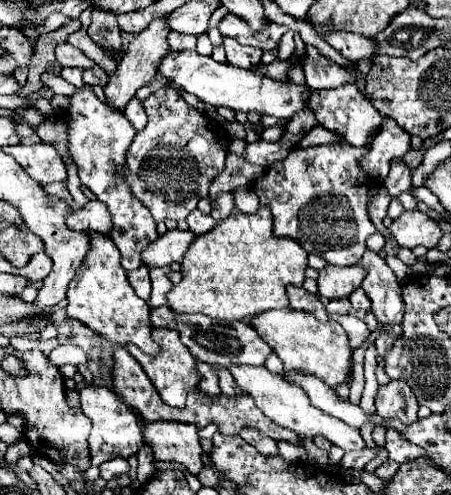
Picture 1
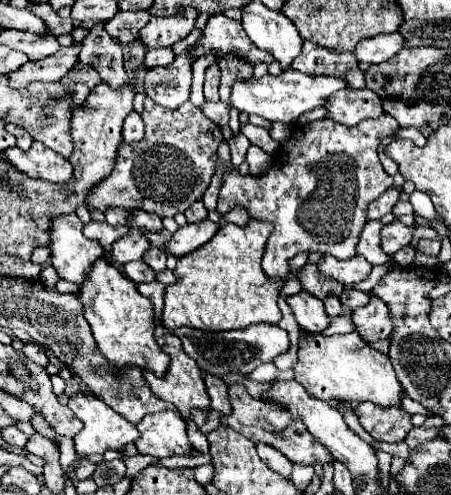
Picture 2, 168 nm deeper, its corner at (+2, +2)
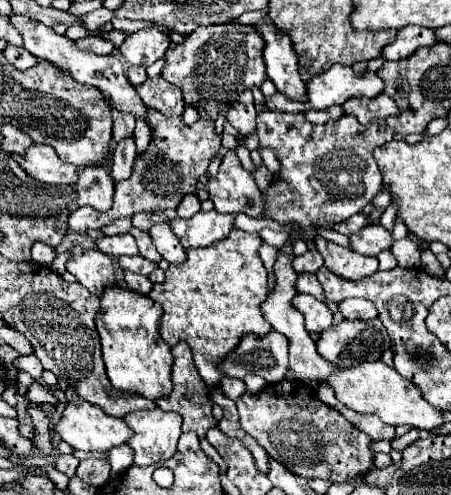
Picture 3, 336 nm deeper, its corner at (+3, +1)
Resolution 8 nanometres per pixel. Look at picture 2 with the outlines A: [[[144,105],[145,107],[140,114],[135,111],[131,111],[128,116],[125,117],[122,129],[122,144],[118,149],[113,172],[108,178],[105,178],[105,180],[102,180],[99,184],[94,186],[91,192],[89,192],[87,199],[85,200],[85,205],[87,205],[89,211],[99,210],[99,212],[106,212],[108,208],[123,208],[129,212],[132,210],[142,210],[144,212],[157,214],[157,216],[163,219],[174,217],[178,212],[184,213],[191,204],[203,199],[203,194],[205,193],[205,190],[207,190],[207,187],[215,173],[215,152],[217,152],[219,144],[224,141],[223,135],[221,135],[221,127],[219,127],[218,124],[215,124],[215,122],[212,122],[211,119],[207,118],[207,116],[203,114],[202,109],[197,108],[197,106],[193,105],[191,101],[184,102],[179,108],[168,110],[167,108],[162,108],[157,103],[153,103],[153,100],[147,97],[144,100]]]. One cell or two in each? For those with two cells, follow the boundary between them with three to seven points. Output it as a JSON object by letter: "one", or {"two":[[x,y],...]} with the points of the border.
{"A":{"two":[[140,114],[143,124],[143,136],[139,141],[122,143]]}}

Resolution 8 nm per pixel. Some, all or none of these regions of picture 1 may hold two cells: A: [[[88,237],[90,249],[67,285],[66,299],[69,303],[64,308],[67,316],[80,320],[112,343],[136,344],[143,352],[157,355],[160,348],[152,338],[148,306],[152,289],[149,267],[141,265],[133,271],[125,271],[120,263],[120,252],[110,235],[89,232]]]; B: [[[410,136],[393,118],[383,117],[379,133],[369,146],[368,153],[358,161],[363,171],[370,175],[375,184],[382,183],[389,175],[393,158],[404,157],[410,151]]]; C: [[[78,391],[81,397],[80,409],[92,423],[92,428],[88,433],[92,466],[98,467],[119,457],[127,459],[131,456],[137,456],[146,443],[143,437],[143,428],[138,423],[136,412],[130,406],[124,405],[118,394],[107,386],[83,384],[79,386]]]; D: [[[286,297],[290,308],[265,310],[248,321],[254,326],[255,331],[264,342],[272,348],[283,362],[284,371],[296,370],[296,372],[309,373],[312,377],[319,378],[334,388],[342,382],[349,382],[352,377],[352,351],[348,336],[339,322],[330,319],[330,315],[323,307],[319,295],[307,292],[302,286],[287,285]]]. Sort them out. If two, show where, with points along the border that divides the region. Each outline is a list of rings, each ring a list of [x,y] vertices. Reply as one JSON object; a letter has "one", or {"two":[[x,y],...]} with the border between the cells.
{"A":{"two":[[127,271],[126,277],[131,288],[147,302]]},"B":"one","C":"one","D":{"two":[[290,308],[304,309],[311,312],[321,321],[330,319]]}}

